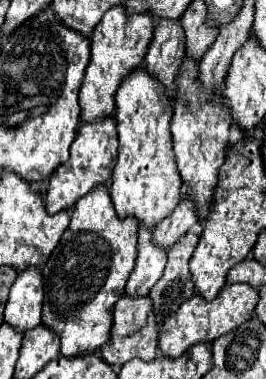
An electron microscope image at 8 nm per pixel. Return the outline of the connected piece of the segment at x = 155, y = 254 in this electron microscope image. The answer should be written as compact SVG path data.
M141 224L135 268L129 276L127 286L125 286L127 294L131 294L131 296L147 294L151 290L151 286L163 274L165 264L167 264L167 248L159 248L151 238L151 228Z

